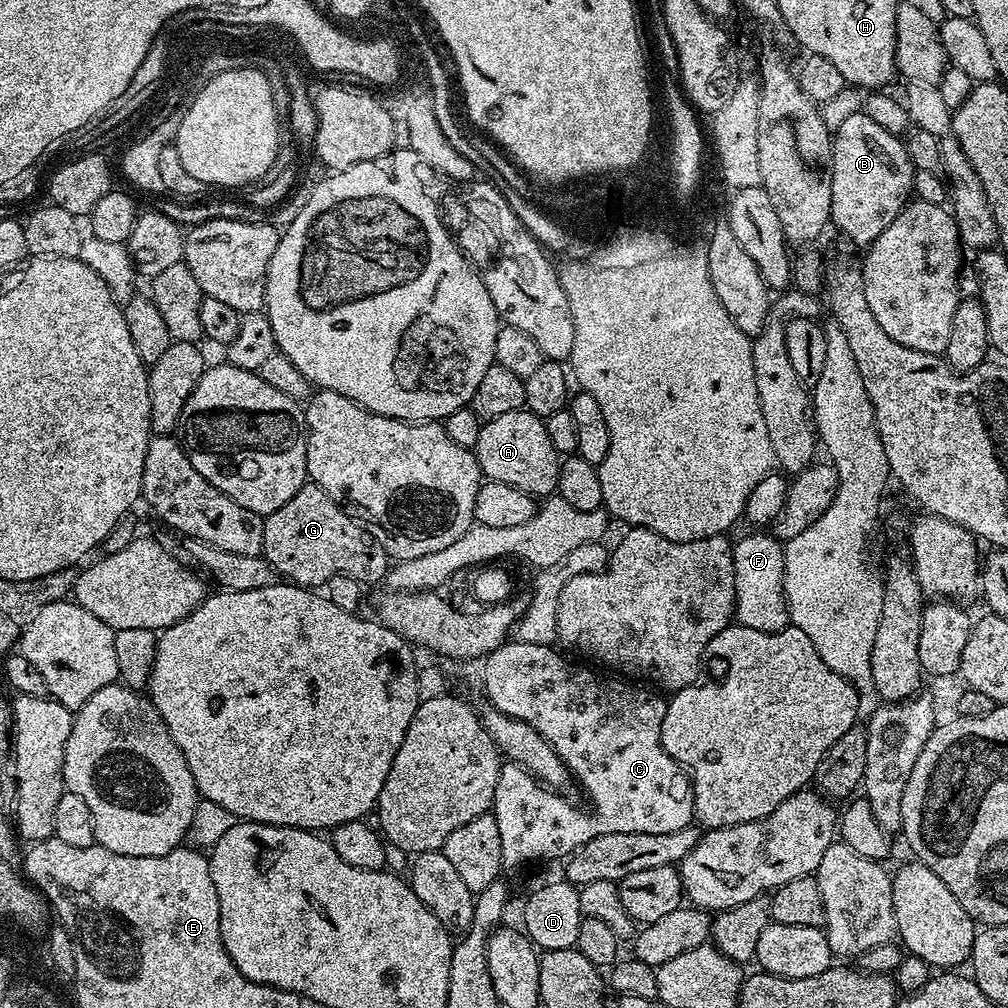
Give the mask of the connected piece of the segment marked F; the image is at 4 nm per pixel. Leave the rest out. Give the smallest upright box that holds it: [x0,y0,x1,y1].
[733,534,789,633]

